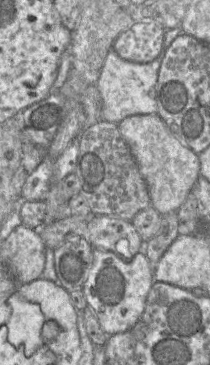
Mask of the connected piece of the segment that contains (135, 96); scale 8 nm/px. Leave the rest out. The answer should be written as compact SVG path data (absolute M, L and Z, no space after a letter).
M181 26L166 29L159 55L148 63L129 62L119 57L112 49L108 52L95 83L102 99L101 120L118 124L128 116L157 114L156 84L160 65L166 50L182 32Z

